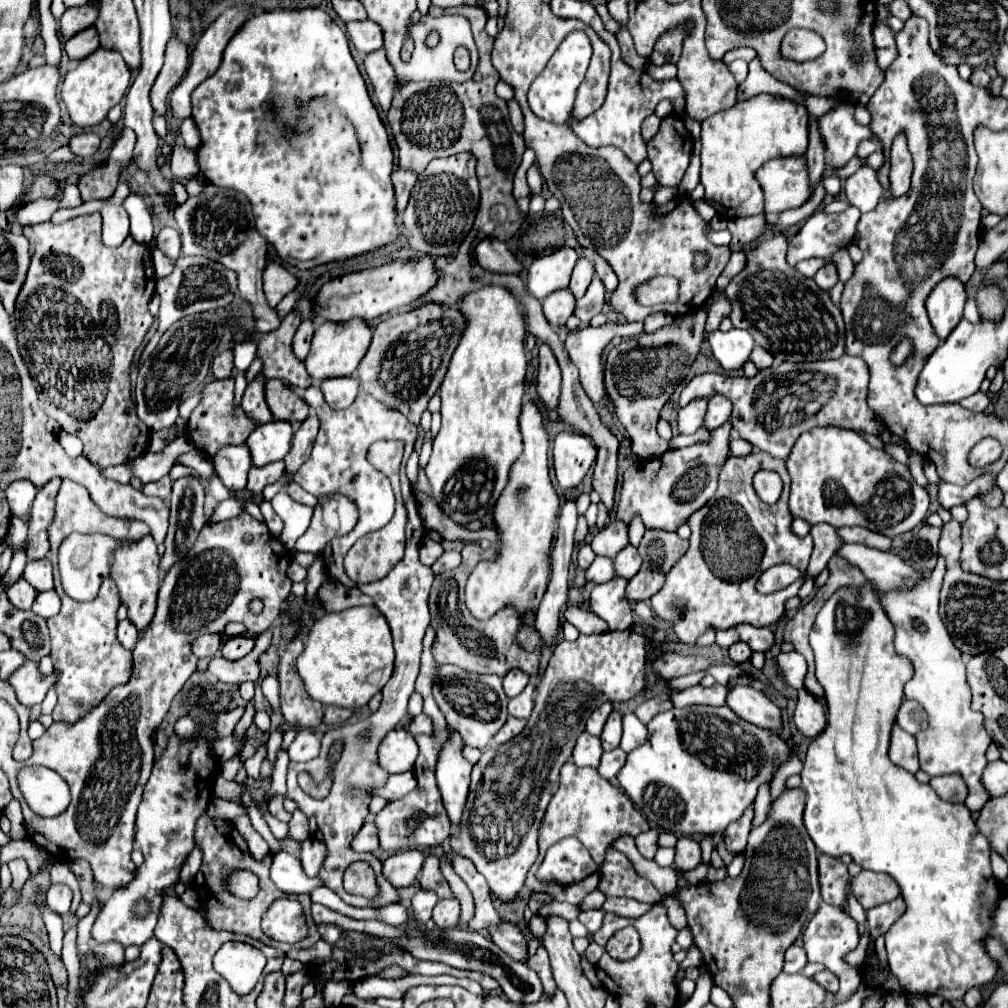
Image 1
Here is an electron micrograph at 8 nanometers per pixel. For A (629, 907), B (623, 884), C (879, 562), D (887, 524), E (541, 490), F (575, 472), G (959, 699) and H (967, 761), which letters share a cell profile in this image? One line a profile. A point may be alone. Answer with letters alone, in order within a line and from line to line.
A
B
C
D
E
F
G H

